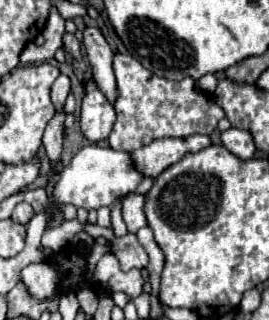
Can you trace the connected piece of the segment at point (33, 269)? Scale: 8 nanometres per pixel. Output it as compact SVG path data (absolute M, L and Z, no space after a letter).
M48 262L28 264L22 270L22 282L26 284L34 298L50 298L58 284L58 274Z

